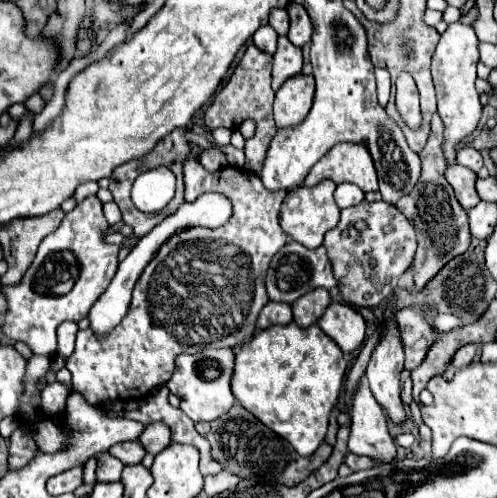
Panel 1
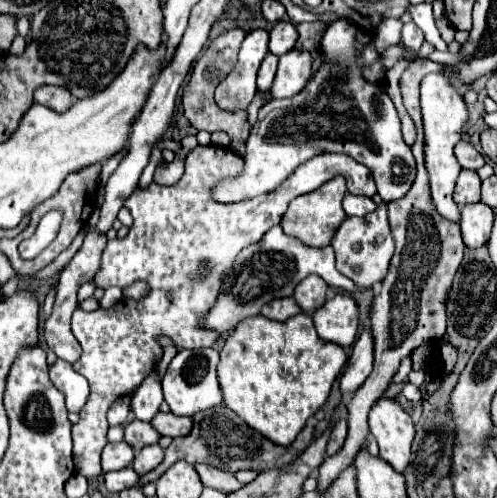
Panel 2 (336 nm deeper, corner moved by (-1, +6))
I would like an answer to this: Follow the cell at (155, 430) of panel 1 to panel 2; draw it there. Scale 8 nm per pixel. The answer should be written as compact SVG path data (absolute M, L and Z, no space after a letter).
M158 412L150 424L160 436L170 436L170 438L186 436L192 430L192 418L182 418L172 412Z

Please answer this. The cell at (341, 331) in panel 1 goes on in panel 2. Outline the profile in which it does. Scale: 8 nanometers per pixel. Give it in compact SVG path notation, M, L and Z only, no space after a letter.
M336 294L334 298L326 300L324 306L312 314L312 318L318 336L322 336L326 342L350 348L356 340L358 306L352 296Z

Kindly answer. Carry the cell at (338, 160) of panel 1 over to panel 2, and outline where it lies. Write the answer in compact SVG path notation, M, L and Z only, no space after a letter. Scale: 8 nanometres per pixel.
M196 146L184 160L184 174L172 186L150 184L148 190L136 188L124 202L134 224L124 238L108 242L102 254L102 266L94 282L102 288L126 288L134 282L146 282L148 294L140 300L124 298L110 308L86 312L77 308L72 316L72 332L82 346L82 356L74 370L90 382L90 396L80 410L80 420L72 426L74 462L82 476L96 478L100 470L100 452L106 446L106 412L116 398L130 394L150 374L164 348L160 338L170 338L178 350L214 346L222 336L216 330L200 328L200 320L212 310L218 298L218 280L234 268L234 258L250 244L256 244L272 226L280 224L288 204L306 192L316 190L334 176L344 176L350 194L374 196L376 184L366 166L346 154L320 154L304 162L278 190L260 194L242 202L216 202L212 190L220 180L236 178L244 170L244 160L218 146Z

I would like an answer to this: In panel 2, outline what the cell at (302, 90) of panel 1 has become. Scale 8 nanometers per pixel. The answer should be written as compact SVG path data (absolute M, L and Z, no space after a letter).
M290 50L280 56L278 72L270 88L274 98L292 98L296 96L312 76L312 54L308 50Z

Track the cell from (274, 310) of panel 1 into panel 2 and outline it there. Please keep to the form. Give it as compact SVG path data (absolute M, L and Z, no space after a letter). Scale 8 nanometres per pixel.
M280 298L280 300L268 302L266 306L262 306L262 316L270 320L288 320L300 312L302 308L294 302L294 298Z

